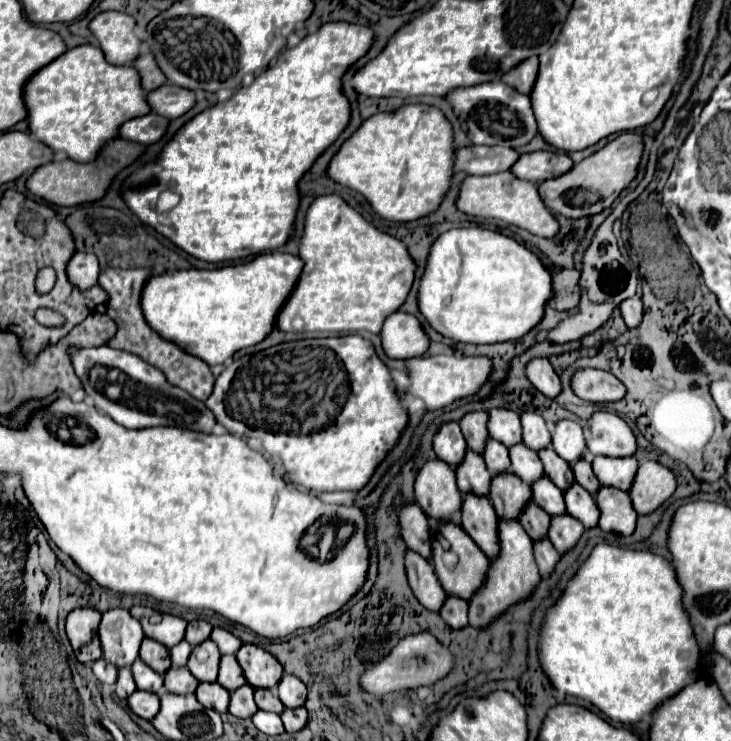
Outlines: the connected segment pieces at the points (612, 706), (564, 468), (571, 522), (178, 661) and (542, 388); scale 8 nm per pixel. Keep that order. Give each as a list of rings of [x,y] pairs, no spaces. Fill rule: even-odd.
[[[596,545],[596,549],[592,551],[592,555],[588,557],[588,561],[584,563],[584,567],[580,567],[580,571],[576,573],[576,577],[572,579],[572,583],[568,585],[566,593],[558,599],[556,607],[552,607],[546,615],[546,623],[542,629],[542,645],[540,645],[540,661],[542,667],[546,671],[546,675],[550,677],[552,685],[568,695],[576,695],[582,697],[586,701],[590,701],[612,725],[616,723],[638,723],[646,717],[652,717],[656,713],[656,709],[668,701],[670,697],[674,697],[676,693],[680,693],[686,685],[694,683],[698,679],[698,663],[700,663],[700,645],[696,641],[692,623],[688,613],[684,611],[682,605],[682,585],[678,583],[676,577],[676,569],[672,569],[674,565],[660,557],[654,555],[650,551],[636,551],[636,549],[620,549],[620,547],[612,547],[612,545]]]
[[[550,447],[550,449],[544,449],[544,451],[540,451],[538,453],[540,455],[540,461],[544,463],[544,469],[546,469],[546,475],[550,477],[550,481],[558,487],[558,489],[562,489],[562,491],[566,491],[568,487],[572,487],[574,485],[574,473],[572,473],[572,467],[562,459],[562,457],[558,457],[556,455],[556,451]]]
[[[570,515],[552,517],[550,541],[552,541],[552,545],[556,545],[556,551],[560,555],[574,549],[576,543],[580,541],[582,533],[584,533],[584,525],[580,525],[580,521],[576,521],[574,517],[570,517]]]
[[[180,641],[178,645],[174,645],[170,649],[170,657],[172,657],[172,665],[174,667],[184,667],[188,657],[190,657],[190,651],[192,651],[192,645],[188,645],[188,641]]]
[[[532,359],[526,367],[528,379],[532,381],[532,385],[546,397],[554,399],[556,395],[562,393],[562,383],[560,377],[556,375],[556,371],[552,369],[548,359]]]

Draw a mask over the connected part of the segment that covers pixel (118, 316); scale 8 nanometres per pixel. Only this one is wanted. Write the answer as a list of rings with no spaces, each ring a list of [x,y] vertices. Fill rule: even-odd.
[[[148,267],[148,269],[104,269],[100,273],[98,283],[110,295],[108,315],[118,323],[118,333],[110,341],[110,347],[128,349],[130,353],[136,353],[136,355],[148,359],[148,363],[160,365],[160,369],[164,369],[168,381],[172,381],[174,385],[180,385],[182,389],[192,393],[192,397],[196,397],[200,401],[206,401],[210,397],[212,389],[214,389],[214,375],[212,375],[210,367],[200,357],[194,357],[194,355],[186,353],[182,347],[178,347],[176,343],[166,341],[144,319],[144,313],[142,313],[142,307],[140,307],[140,295],[142,295],[142,289],[144,289],[146,281],[154,273],[156,273],[156,269],[152,269],[152,267]]]

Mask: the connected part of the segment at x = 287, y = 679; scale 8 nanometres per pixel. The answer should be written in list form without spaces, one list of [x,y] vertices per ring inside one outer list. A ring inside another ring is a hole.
[[[284,675],[278,683],[278,697],[286,707],[298,709],[306,703],[306,685],[294,675]]]

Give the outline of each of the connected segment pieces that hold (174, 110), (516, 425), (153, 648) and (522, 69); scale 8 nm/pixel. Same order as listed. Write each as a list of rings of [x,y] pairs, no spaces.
[[[164,85],[152,93],[148,93],[148,103],[154,113],[166,119],[178,119],[188,113],[196,105],[196,95],[190,89]]]
[[[492,409],[488,413],[490,413],[488,431],[492,439],[504,443],[506,447],[514,447],[522,443],[522,423],[518,413],[508,409]]]
[[[144,637],[142,647],[140,647],[140,659],[142,659],[146,665],[150,665],[156,673],[160,673],[160,675],[164,675],[164,673],[170,669],[168,649],[166,649],[162,643],[154,641],[154,639]]]
[[[530,57],[528,61],[524,61],[524,65],[518,65],[516,69],[512,69],[512,73],[506,73],[502,81],[514,87],[516,91],[528,95],[536,83],[536,77],[538,77],[538,57]]]

